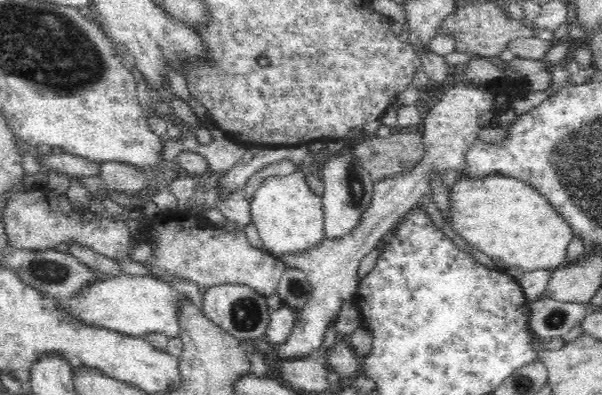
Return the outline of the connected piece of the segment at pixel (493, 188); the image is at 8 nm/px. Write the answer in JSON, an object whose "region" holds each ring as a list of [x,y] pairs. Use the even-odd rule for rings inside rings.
{"region":[[[502,175],[471,178],[462,176],[449,187],[448,210],[441,211],[446,224],[463,238],[469,246],[486,254],[495,262],[503,262],[507,268],[515,268],[520,272],[532,272],[538,269],[562,267],[567,246],[574,238],[568,223],[554,210],[548,201],[537,190],[524,182]]]}

